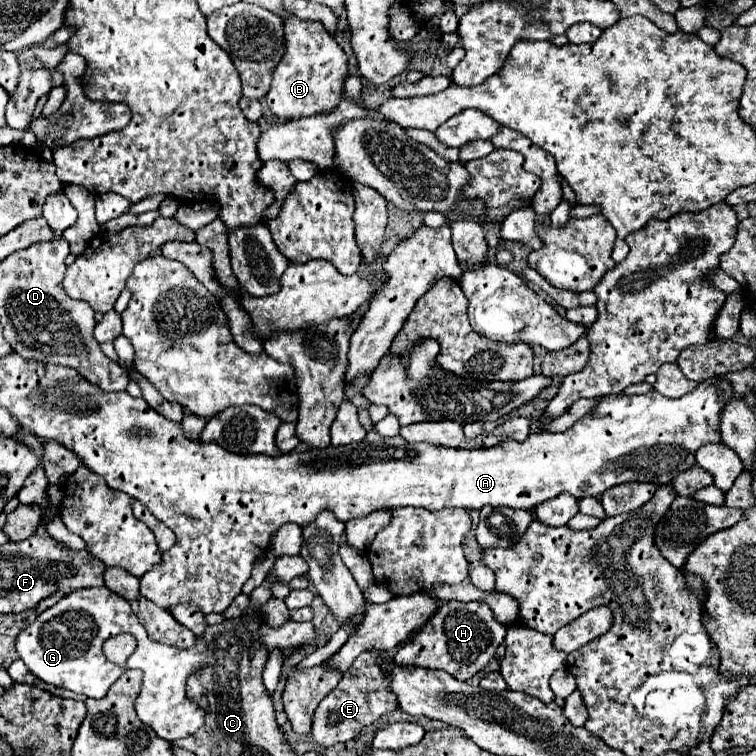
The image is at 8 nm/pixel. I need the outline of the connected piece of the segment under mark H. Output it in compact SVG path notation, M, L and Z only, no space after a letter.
M443 602L423 630L397 650L395 662L401 666L445 670L457 680L469 680L495 656L497 646L505 638L505 630L507 626L495 622L495 616L485 602Z

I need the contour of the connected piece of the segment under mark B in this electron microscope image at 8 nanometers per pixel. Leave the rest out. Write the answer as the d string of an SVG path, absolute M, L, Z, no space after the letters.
M297 16L285 20L285 38L285 56L275 68L271 90L265 96L265 102L271 112L283 122L291 122L303 116L327 114L335 110L343 100L345 80L349 76L347 56L343 48L329 36L321 22L299 20Z

